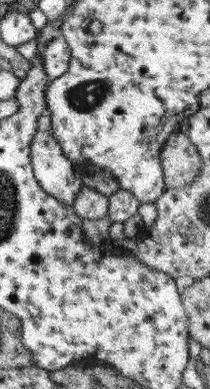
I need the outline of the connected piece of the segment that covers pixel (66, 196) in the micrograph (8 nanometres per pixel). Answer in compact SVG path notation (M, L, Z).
M36 130L29 144L29 157L38 187L60 205L71 207L82 186L78 166L63 155L50 131Z

